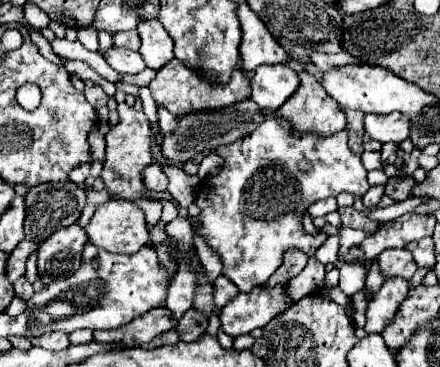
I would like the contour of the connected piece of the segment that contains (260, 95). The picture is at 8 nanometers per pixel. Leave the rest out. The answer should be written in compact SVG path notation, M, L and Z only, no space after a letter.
M262 65L256 69L252 81L252 99L268 113L278 111L284 101L300 87L298 73L284 65Z

